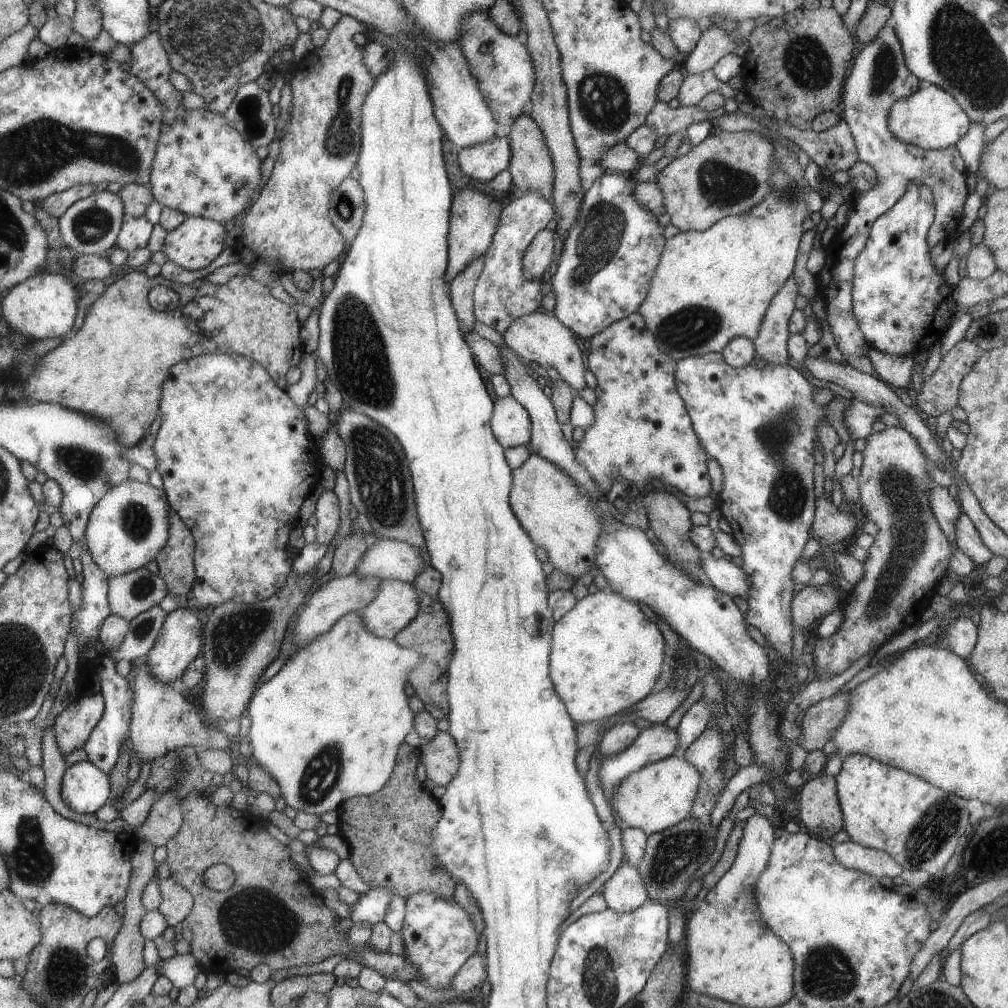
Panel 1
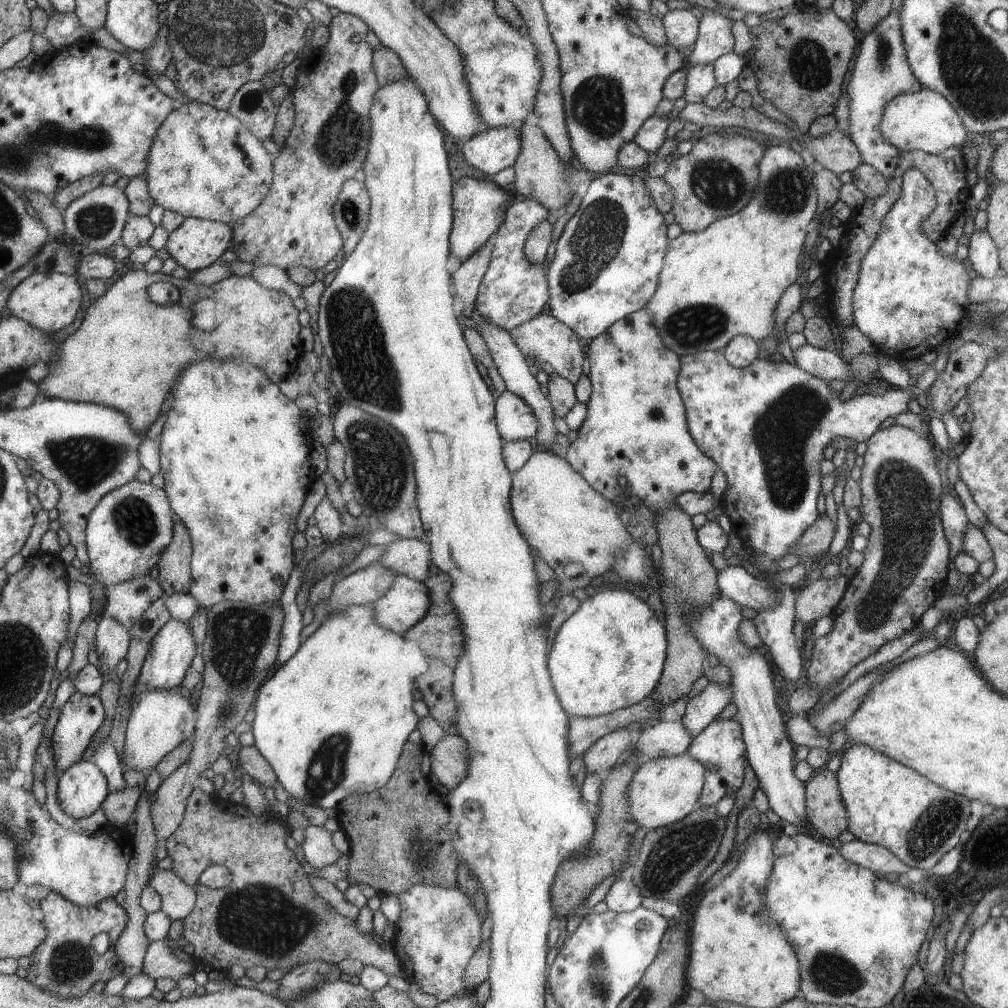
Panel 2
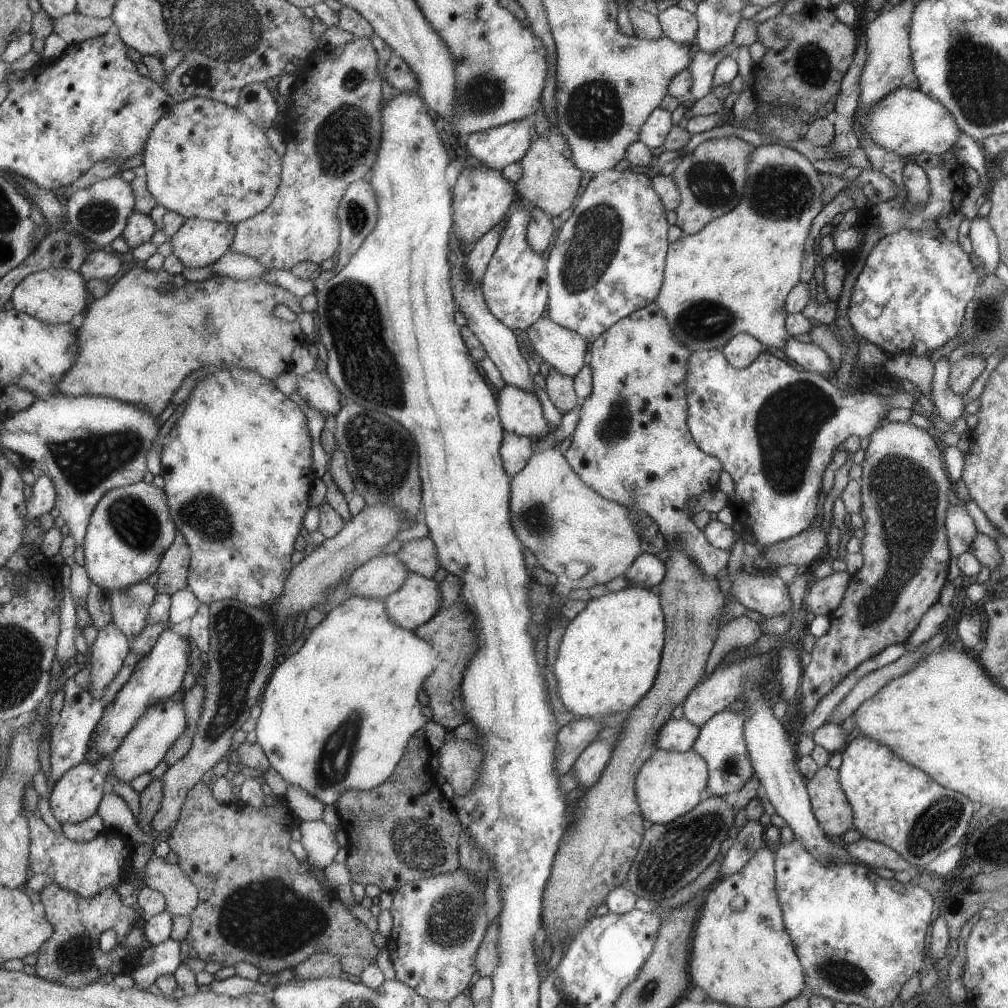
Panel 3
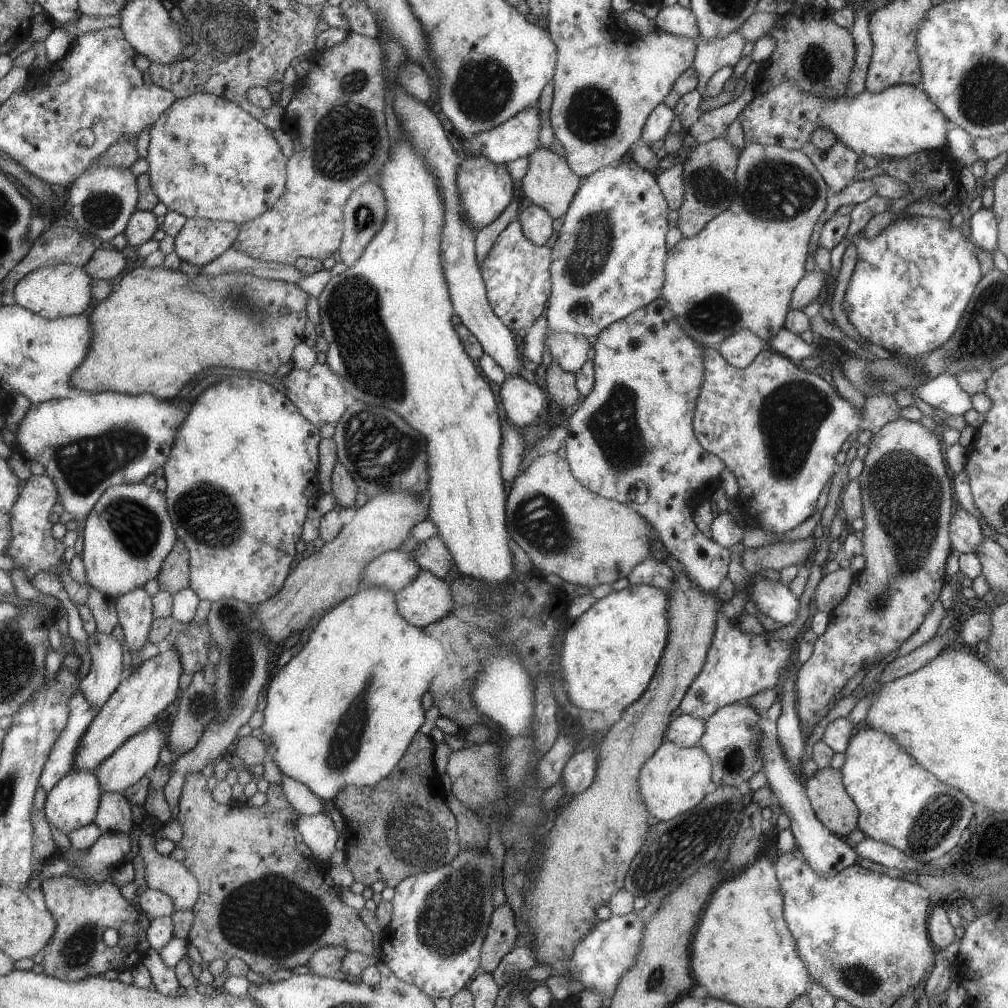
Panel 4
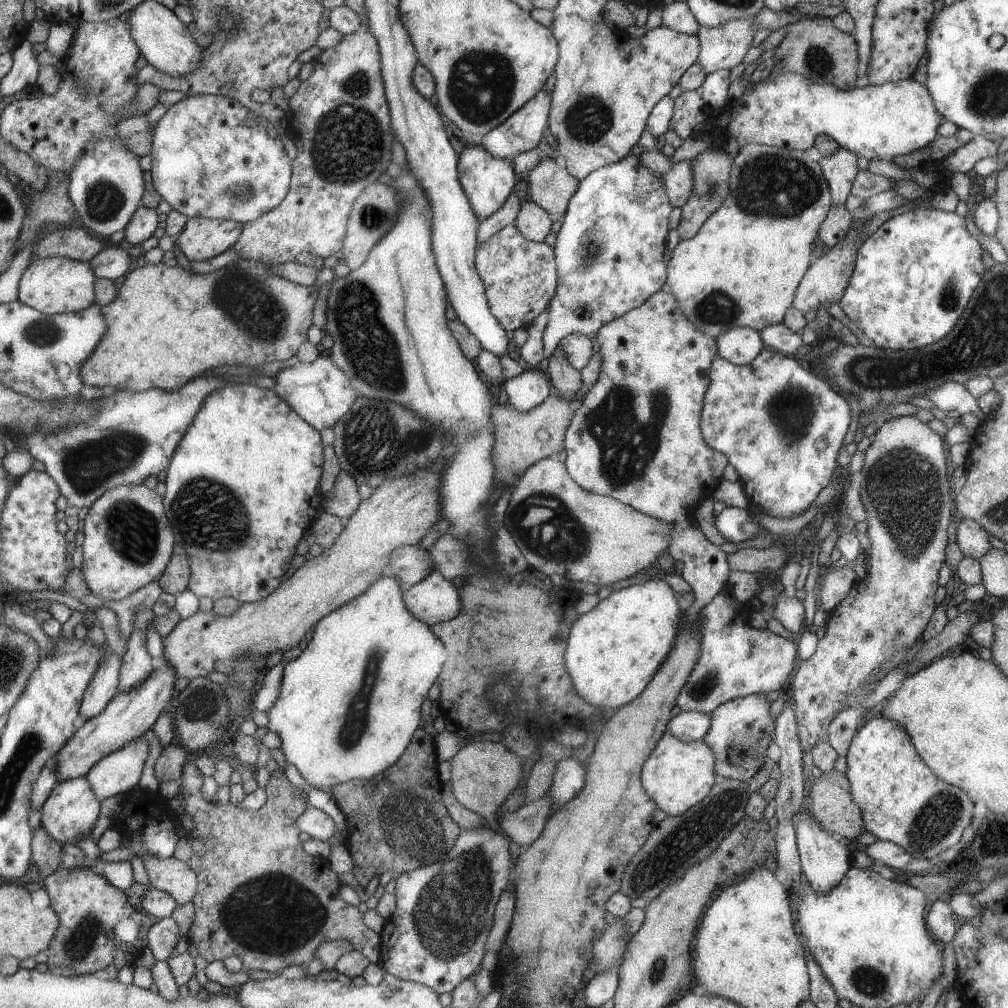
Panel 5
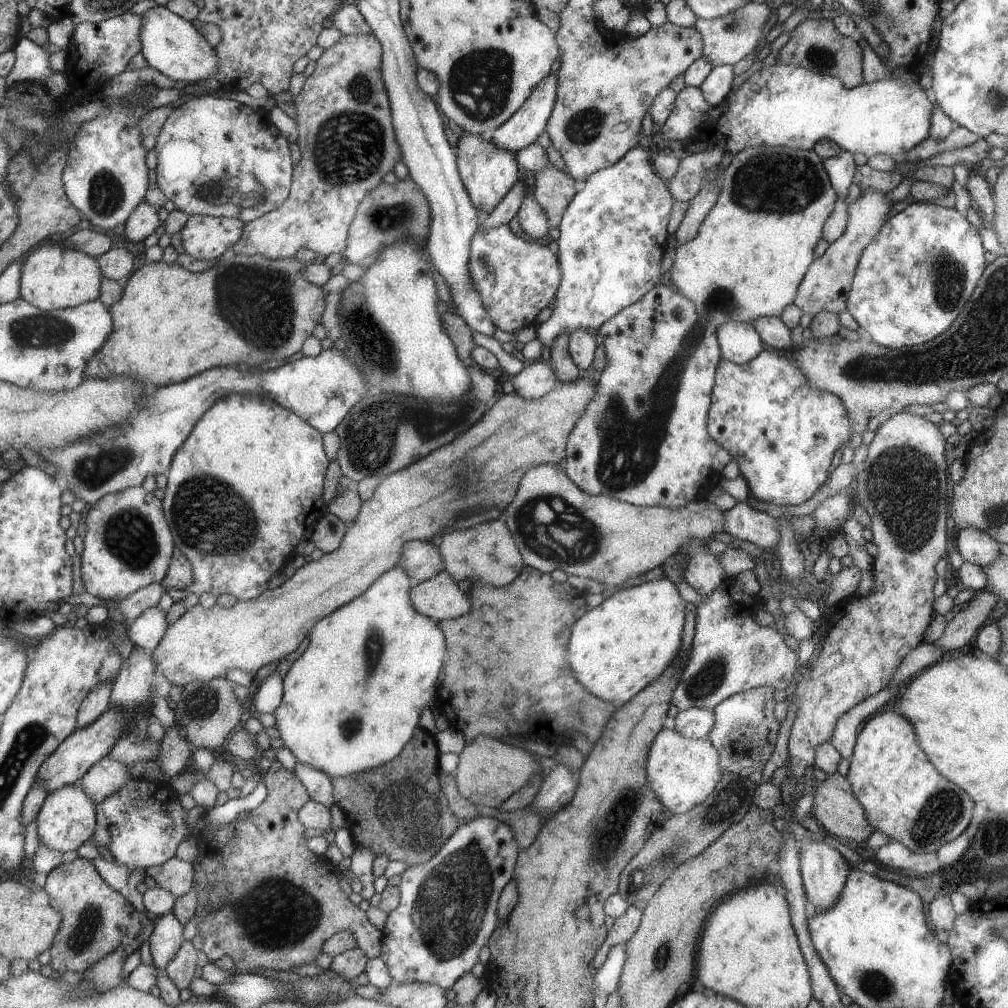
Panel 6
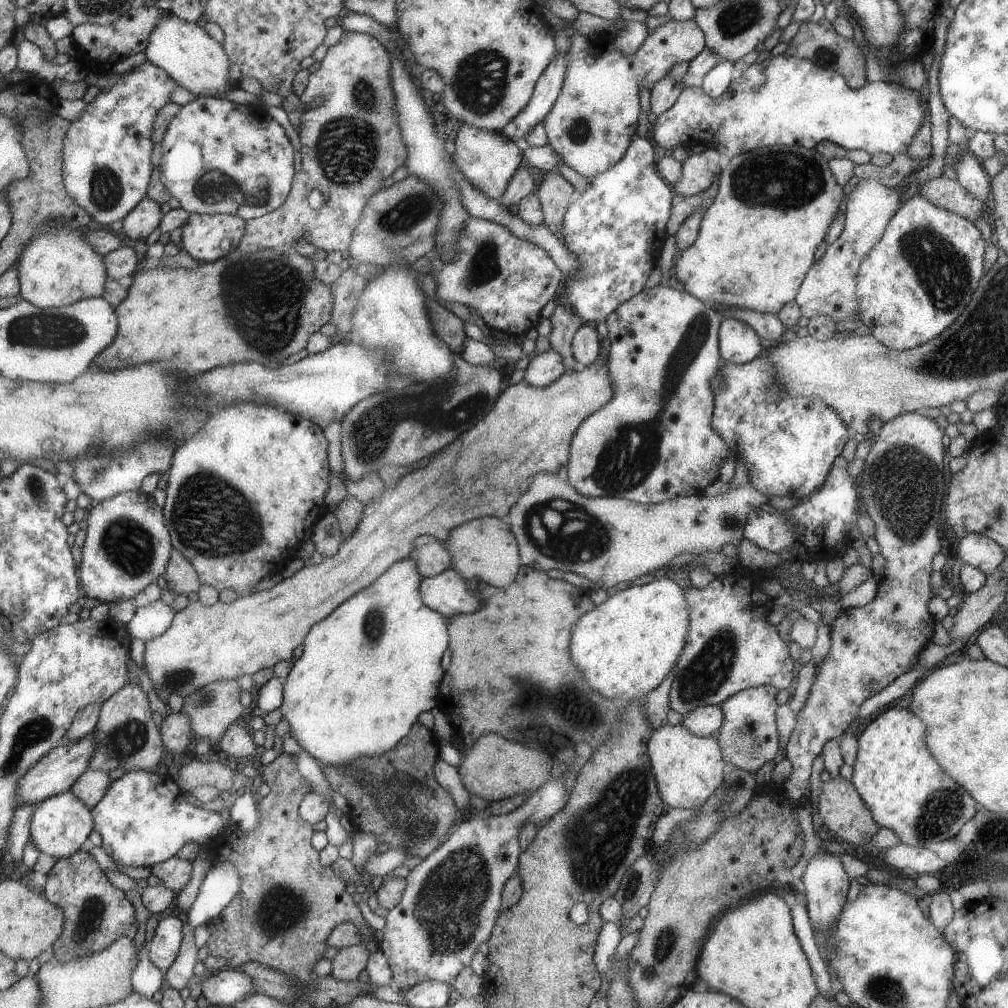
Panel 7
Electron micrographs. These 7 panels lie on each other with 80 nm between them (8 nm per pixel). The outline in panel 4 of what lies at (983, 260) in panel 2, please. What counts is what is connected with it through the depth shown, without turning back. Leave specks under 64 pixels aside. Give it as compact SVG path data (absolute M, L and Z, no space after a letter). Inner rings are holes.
M980 207L968 219L970 238L977 248L992 253L996 248L997 219L991 207Z

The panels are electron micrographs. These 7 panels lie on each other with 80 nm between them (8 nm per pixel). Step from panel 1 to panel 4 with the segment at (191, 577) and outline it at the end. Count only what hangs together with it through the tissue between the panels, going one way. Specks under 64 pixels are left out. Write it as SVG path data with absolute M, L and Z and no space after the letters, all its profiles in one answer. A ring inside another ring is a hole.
M178 539L157 579L160 590L172 595L190 587L190 552L183 540Z

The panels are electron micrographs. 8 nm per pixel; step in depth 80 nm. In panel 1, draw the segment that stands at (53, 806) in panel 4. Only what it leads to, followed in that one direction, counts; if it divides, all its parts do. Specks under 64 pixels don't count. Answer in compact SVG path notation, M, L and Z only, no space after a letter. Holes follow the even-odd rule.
M79 761L66 768L61 782L64 804L79 814L95 814L110 801L112 782L93 761Z

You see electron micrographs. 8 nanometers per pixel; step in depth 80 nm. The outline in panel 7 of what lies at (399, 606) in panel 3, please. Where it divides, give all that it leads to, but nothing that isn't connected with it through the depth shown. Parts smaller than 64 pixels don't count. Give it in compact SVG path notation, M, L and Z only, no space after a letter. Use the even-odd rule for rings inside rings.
M451 566L432 577L422 578L419 596L424 605L443 616L472 613L480 607L479 594Z

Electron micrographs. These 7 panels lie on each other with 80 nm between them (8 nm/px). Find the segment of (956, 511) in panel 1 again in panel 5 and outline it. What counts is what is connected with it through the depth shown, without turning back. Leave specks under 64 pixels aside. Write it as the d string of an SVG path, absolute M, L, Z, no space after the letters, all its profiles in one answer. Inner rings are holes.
M960 518L958 521L955 543L964 557L978 561L992 548L988 532L971 519Z

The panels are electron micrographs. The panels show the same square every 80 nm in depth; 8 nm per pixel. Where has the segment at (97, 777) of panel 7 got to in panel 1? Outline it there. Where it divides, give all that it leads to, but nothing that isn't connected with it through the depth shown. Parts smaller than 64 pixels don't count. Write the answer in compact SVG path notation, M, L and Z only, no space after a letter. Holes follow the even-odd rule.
M148 656L146 664L141 668L141 676L137 680L133 712L134 717L130 726L129 742L131 742L133 750L138 753L141 762L153 762L155 759L161 758L179 747L194 746L198 747L199 750L224 749L230 743L229 739L227 739L227 734L223 731L213 731L206 728L204 720L201 720L201 716L199 716L197 700L185 698L183 692L180 693L172 684L164 683L150 672Z

